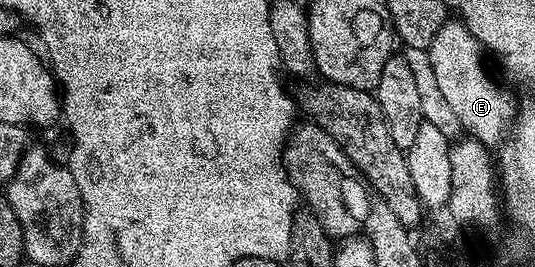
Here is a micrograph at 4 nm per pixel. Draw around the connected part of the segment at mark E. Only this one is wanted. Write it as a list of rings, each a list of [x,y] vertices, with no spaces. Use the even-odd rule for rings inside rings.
[[[450,18],[440,26],[436,38],[428,49],[433,73],[441,94],[448,101],[453,113],[457,115],[463,133],[467,137],[479,140],[487,148],[494,150],[506,139],[515,119],[516,103],[509,87],[501,88],[490,77],[486,64],[482,61],[484,49],[482,43],[468,30],[461,19]]]

